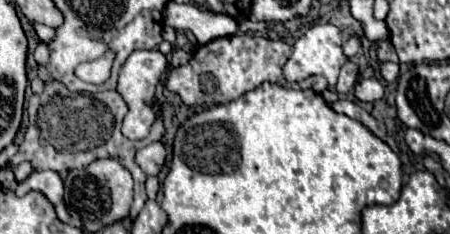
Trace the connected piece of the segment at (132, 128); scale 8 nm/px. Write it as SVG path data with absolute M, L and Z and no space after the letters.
M153 49L153 51L133 51L129 55L129 59L125 61L125 65L121 67L117 91L121 93L121 97L129 105L129 113L123 119L123 135L127 139L145 139L149 135L149 127L155 119L153 107L151 107L149 101L155 93L155 87L157 87L161 75L165 73L165 69L167 69L167 59L157 49Z

